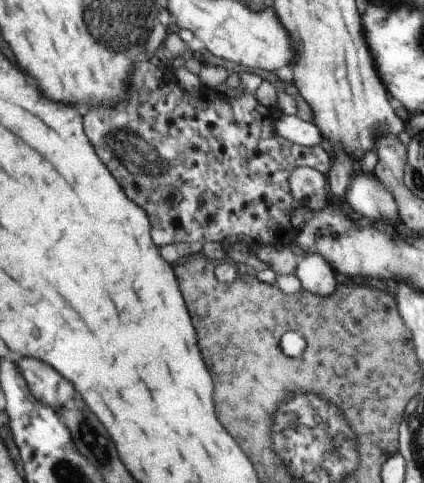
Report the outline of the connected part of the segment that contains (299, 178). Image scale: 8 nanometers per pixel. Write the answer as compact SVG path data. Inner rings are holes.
M295 167L289 175L288 187L300 208L307 208L311 212L327 204L326 177L315 169Z

